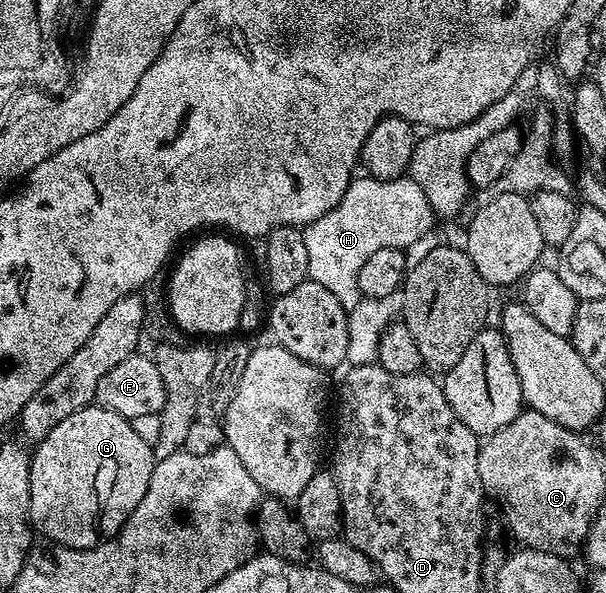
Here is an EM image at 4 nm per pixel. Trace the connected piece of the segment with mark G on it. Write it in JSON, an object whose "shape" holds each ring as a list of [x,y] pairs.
{"shape":[[[90,404],[84,406],[79,412],[71,412],[71,416],[67,416],[67,420],[59,420],[59,424],[55,424],[55,428],[51,428],[51,432],[45,439],[36,443],[29,463],[29,475],[31,476],[29,520],[34,531],[40,537],[42,534],[43,537],[50,538],[51,541],[57,542],[53,544],[56,544],[58,547],[66,546],[72,550],[90,550],[119,533],[125,521],[131,516],[131,512],[135,512],[135,508],[139,508],[139,500],[143,500],[143,495],[147,492],[147,484],[151,484],[151,472],[155,461],[150,439],[148,437],[145,439],[133,426],[136,425],[130,419],[119,416],[102,406]]]}

